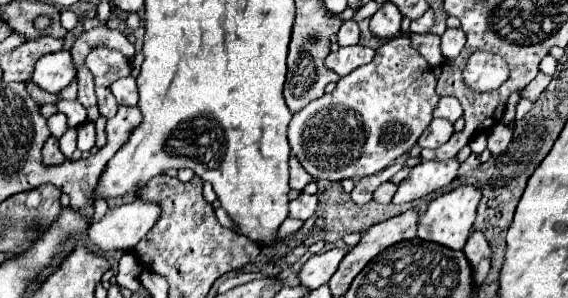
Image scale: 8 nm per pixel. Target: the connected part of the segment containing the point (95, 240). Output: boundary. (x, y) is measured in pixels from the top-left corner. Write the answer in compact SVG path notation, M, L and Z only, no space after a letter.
M142 198L108 208L104 218L88 228L90 244L98 250L134 248L158 222L160 212L160 204Z

